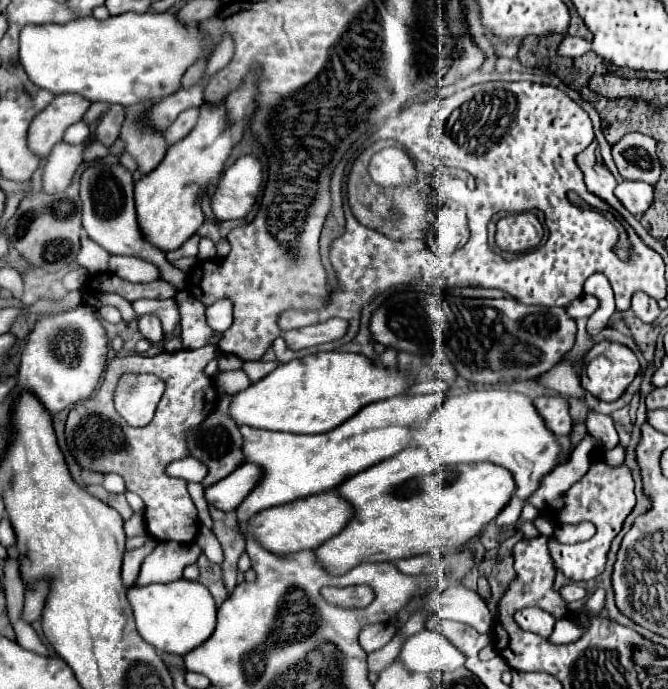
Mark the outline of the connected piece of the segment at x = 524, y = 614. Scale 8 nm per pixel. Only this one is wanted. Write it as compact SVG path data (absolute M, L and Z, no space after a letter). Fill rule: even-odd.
M521 608L515 612L515 622L529 632L535 632L543 638L549 638L553 628L551 628L551 614L541 610L541 608Z

